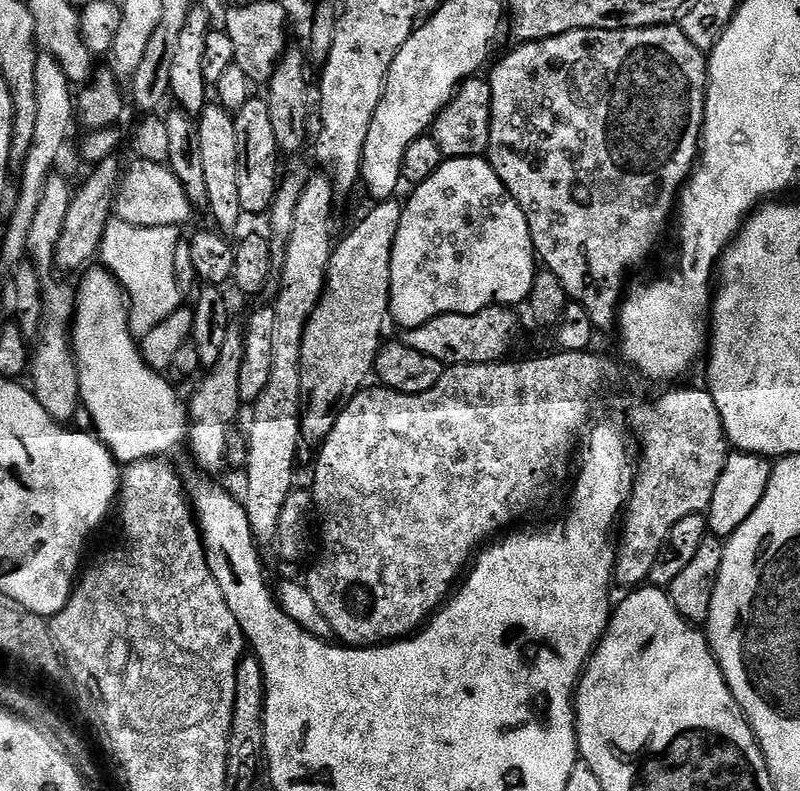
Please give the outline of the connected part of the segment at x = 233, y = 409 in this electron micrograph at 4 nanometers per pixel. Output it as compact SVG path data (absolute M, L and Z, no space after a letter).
M229 351L216 368L207 373L204 385L197 390L190 400L190 423L188 425L187 443L192 443L192 452L196 460L208 472L216 472L224 468L228 455L228 444L232 423L242 409L240 399L240 362L239 351Z

